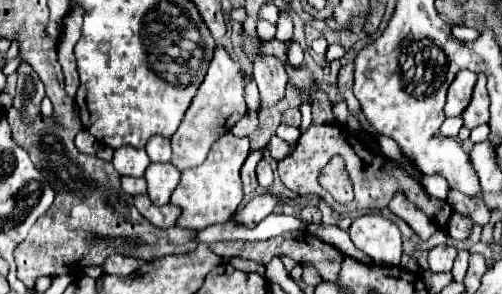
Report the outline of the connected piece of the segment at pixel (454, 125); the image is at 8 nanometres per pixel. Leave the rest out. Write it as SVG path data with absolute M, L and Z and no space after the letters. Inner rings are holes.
M447 118L443 122L443 126L441 126L441 134L449 136L449 138L457 138L457 132L459 132L461 126L463 126L461 118Z

